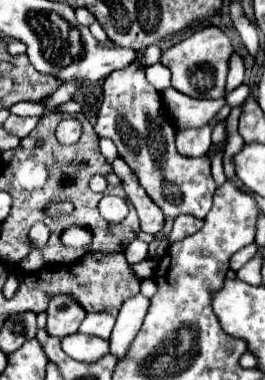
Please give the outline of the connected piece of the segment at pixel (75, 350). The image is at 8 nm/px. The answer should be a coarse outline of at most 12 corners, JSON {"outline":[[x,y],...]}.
{"outline":[[74,333],[62,351],[74,361],[94,363],[108,353],[108,341]]}

